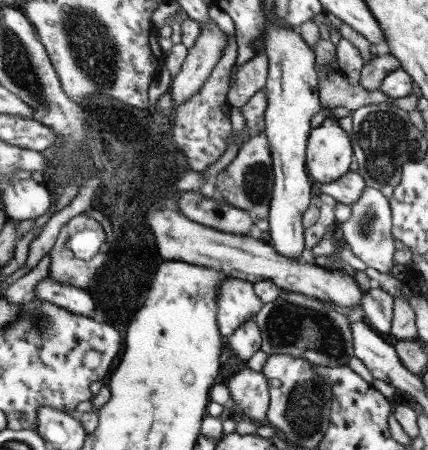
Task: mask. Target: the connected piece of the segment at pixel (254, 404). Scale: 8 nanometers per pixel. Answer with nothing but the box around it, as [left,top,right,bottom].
[226,366,268,424]

